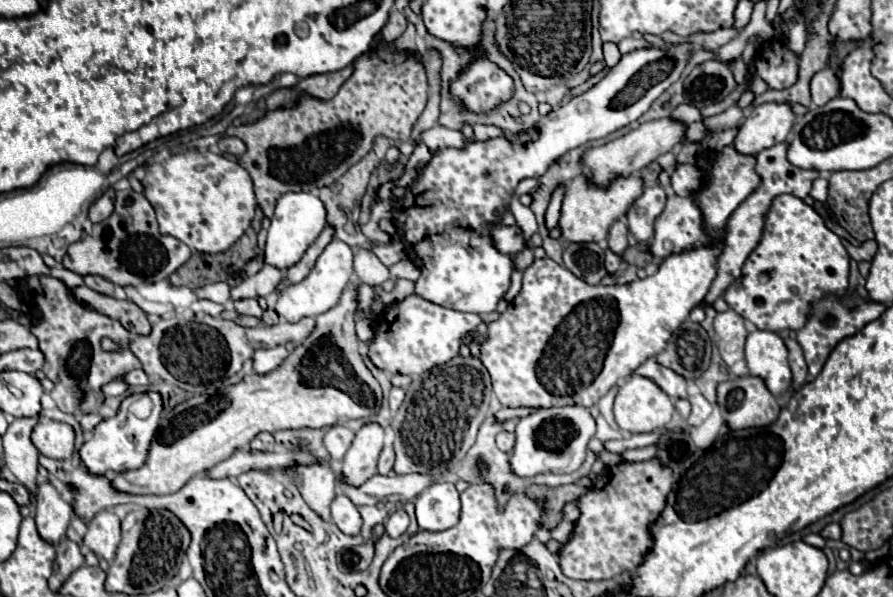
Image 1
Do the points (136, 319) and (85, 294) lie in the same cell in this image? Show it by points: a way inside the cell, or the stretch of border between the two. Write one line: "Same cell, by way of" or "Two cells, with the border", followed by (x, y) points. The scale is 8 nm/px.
Same cell, by way of (125, 305)

